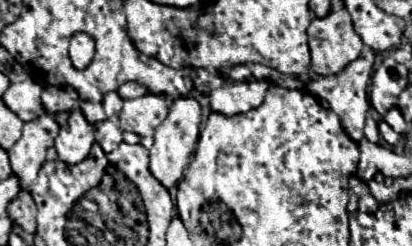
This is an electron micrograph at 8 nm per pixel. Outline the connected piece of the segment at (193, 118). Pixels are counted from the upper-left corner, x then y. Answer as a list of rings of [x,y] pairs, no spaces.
[[[174,97],[168,105],[168,115],[162,119],[158,131],[156,131],[156,143],[152,147],[152,159],[150,159],[150,171],[154,177],[158,177],[166,187],[172,187],[182,177],[182,171],[188,167],[188,157],[196,149],[198,141],[198,127],[202,123],[202,111],[196,99],[192,97]]]

